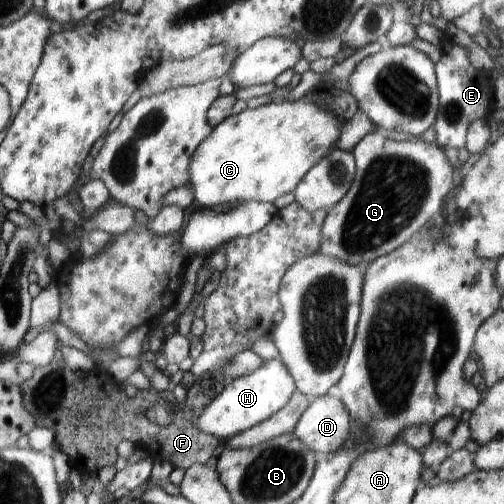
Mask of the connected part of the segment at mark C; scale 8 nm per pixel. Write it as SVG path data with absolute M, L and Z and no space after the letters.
M306 98L271 102L253 109L248 107L239 114L230 115L213 128L191 160L189 186L194 194L194 207L211 210L219 206L225 213L236 202L274 203L283 194L294 192L307 172L328 154L338 140L341 128L342 122L336 114L325 111L320 104Z

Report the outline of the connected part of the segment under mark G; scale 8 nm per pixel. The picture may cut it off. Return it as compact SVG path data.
M380 128L364 136L353 148L353 152L357 166L355 180L344 200L327 211L319 252L358 267L362 273L376 259L402 247L416 231L428 224L432 216L442 214L442 204L450 190L454 190L454 170L444 152L434 142L428 143L421 137L406 140L394 138Z

